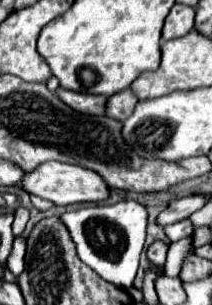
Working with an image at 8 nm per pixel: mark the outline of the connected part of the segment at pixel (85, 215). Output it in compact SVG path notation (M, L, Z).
M125 199L113 205L93 205L93 207L67 211L61 215L61 221L71 231L79 259L105 281L129 289L137 275L139 257L145 247L147 217L149 217L147 209L141 203L133 199Z

